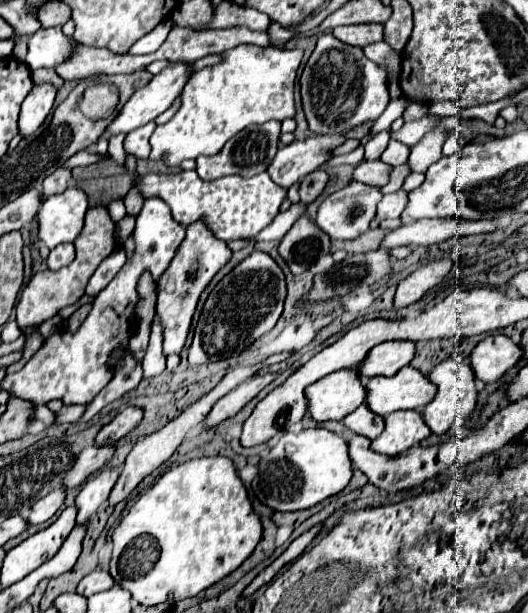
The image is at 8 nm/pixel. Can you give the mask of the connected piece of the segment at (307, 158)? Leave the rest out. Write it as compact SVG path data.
M366 123L344 135L316 135L302 141L292 141L290 145L278 149L274 161L268 167L268 173L276 185L288 189L296 181L300 181L304 175L308 175L310 171L326 163L330 151L336 145L340 145L348 137L362 139L370 127L372 123Z

